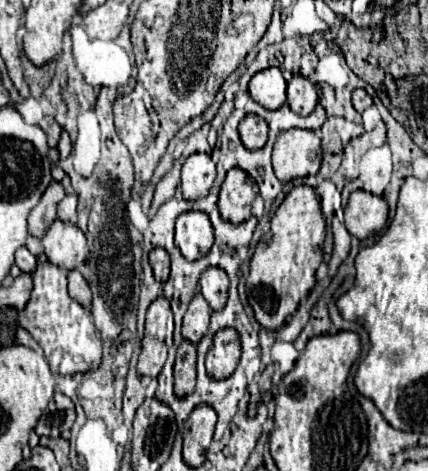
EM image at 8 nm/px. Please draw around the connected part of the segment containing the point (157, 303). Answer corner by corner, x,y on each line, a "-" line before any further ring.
160,296
156,298
146,314
146,334
142,340
142,352
138,360
138,374
158,376
168,354
166,346
166,326
172,318
170,302

